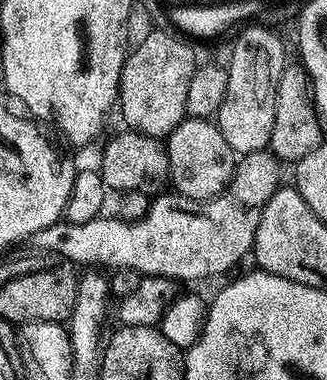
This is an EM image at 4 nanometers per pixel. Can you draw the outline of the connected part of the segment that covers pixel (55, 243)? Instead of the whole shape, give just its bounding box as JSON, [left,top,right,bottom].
[35,152,281,283]

